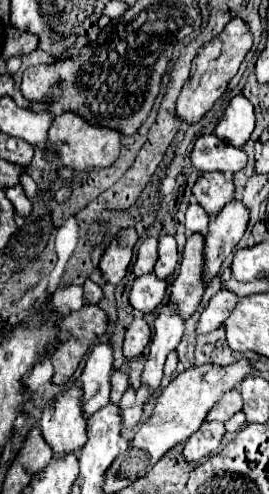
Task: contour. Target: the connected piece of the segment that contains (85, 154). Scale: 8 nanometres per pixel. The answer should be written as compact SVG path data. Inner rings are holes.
M63 112L53 120L49 130L47 148L49 152L59 154L59 166L69 166L73 170L87 170L87 168L107 168L119 158L119 140L121 132L111 128L97 128L85 122L75 112Z

